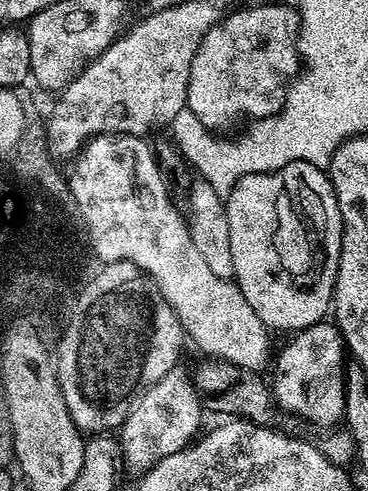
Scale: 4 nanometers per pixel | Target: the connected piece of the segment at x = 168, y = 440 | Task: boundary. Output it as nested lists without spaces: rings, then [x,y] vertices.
[[[181,369],[168,371],[155,386],[136,400],[133,412],[120,428],[119,446],[124,466],[126,463],[131,470],[144,473],[163,461],[163,457],[171,457],[190,446],[202,430],[201,411],[203,399],[194,380],[189,380]]]

